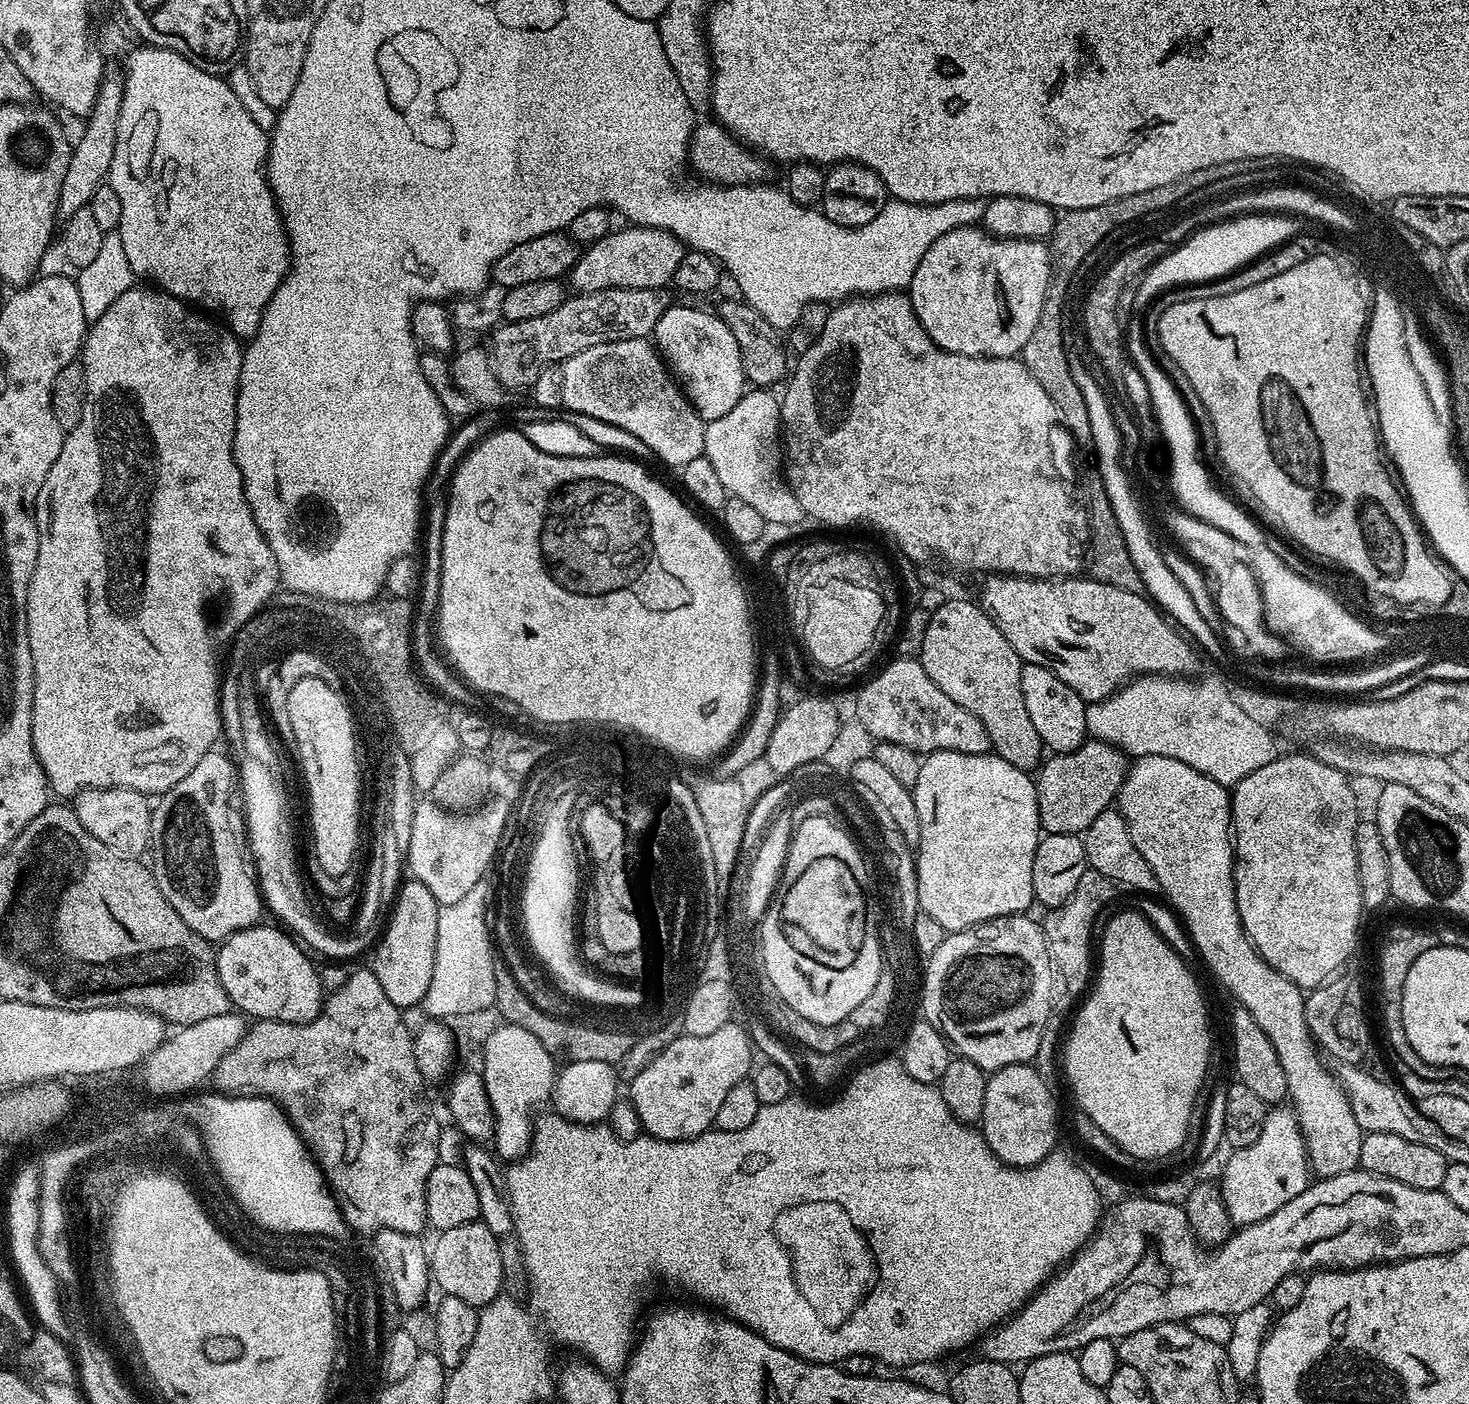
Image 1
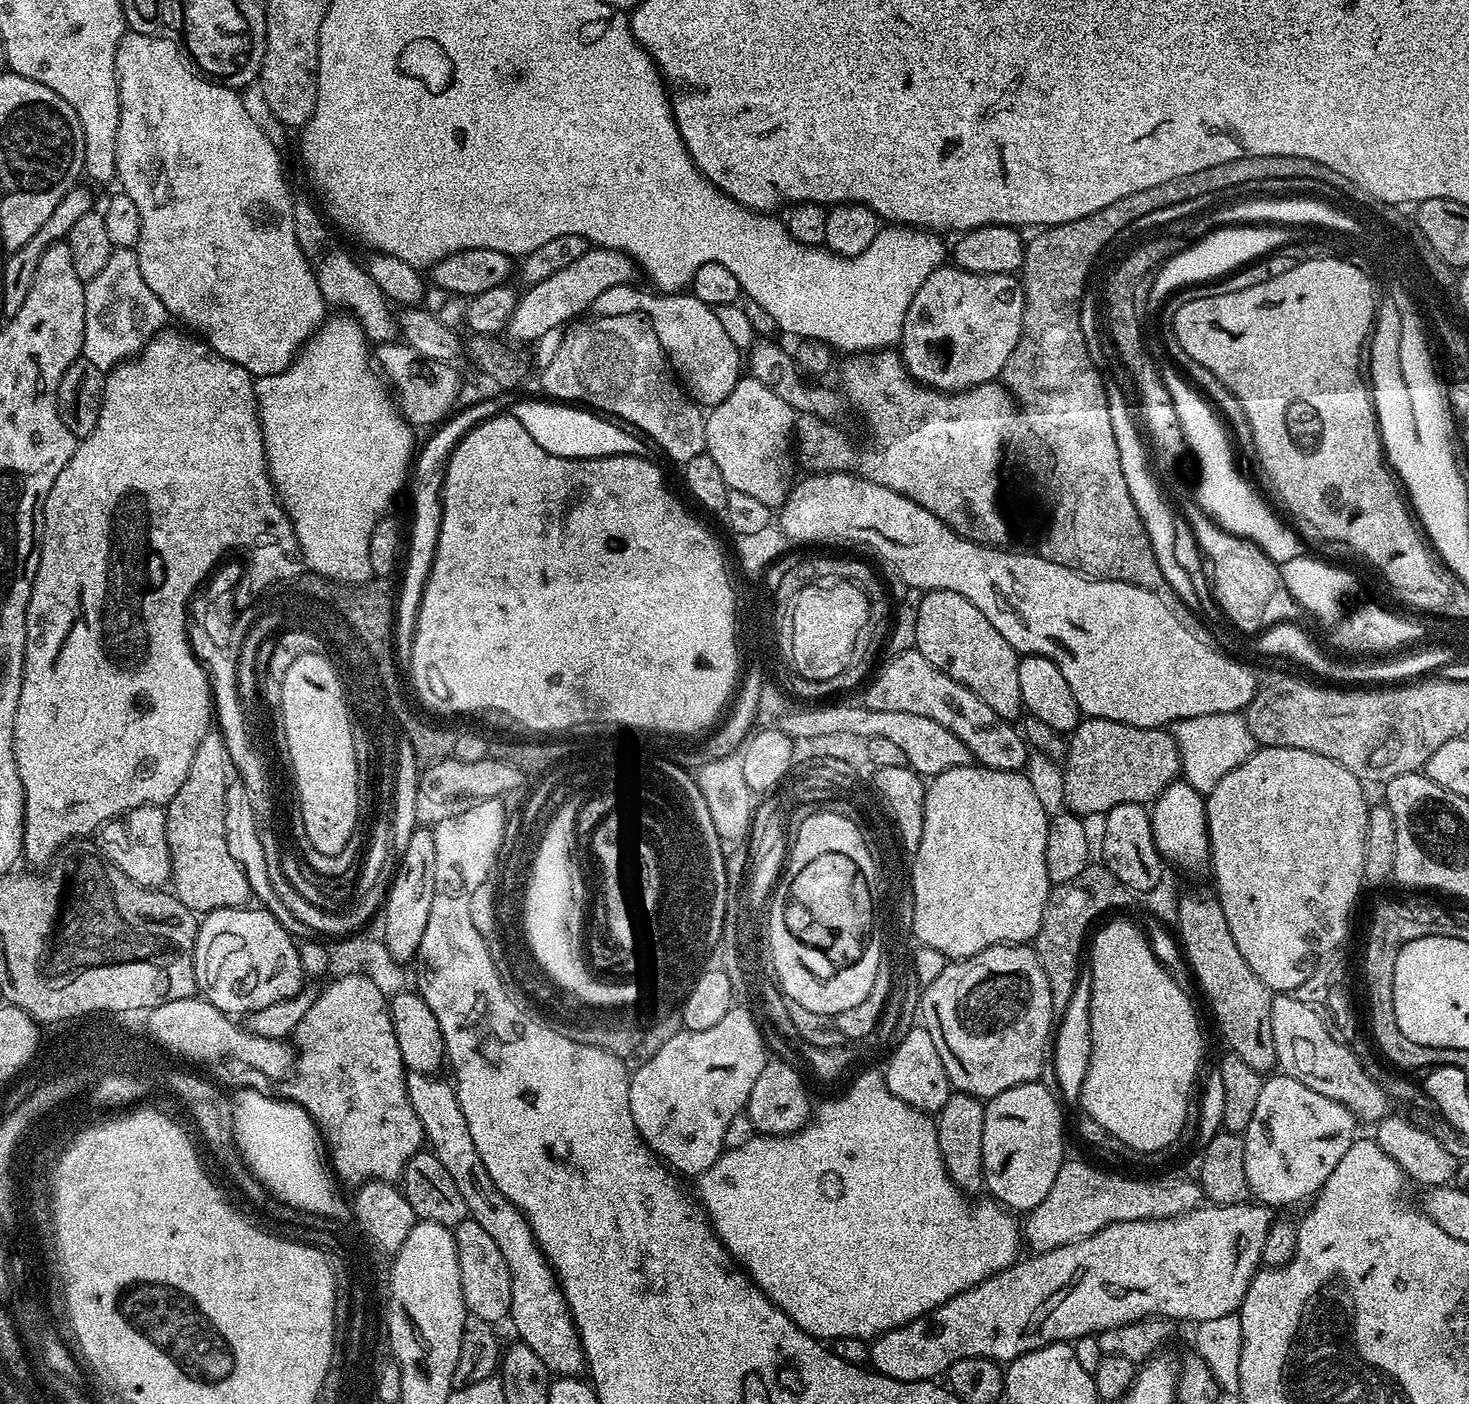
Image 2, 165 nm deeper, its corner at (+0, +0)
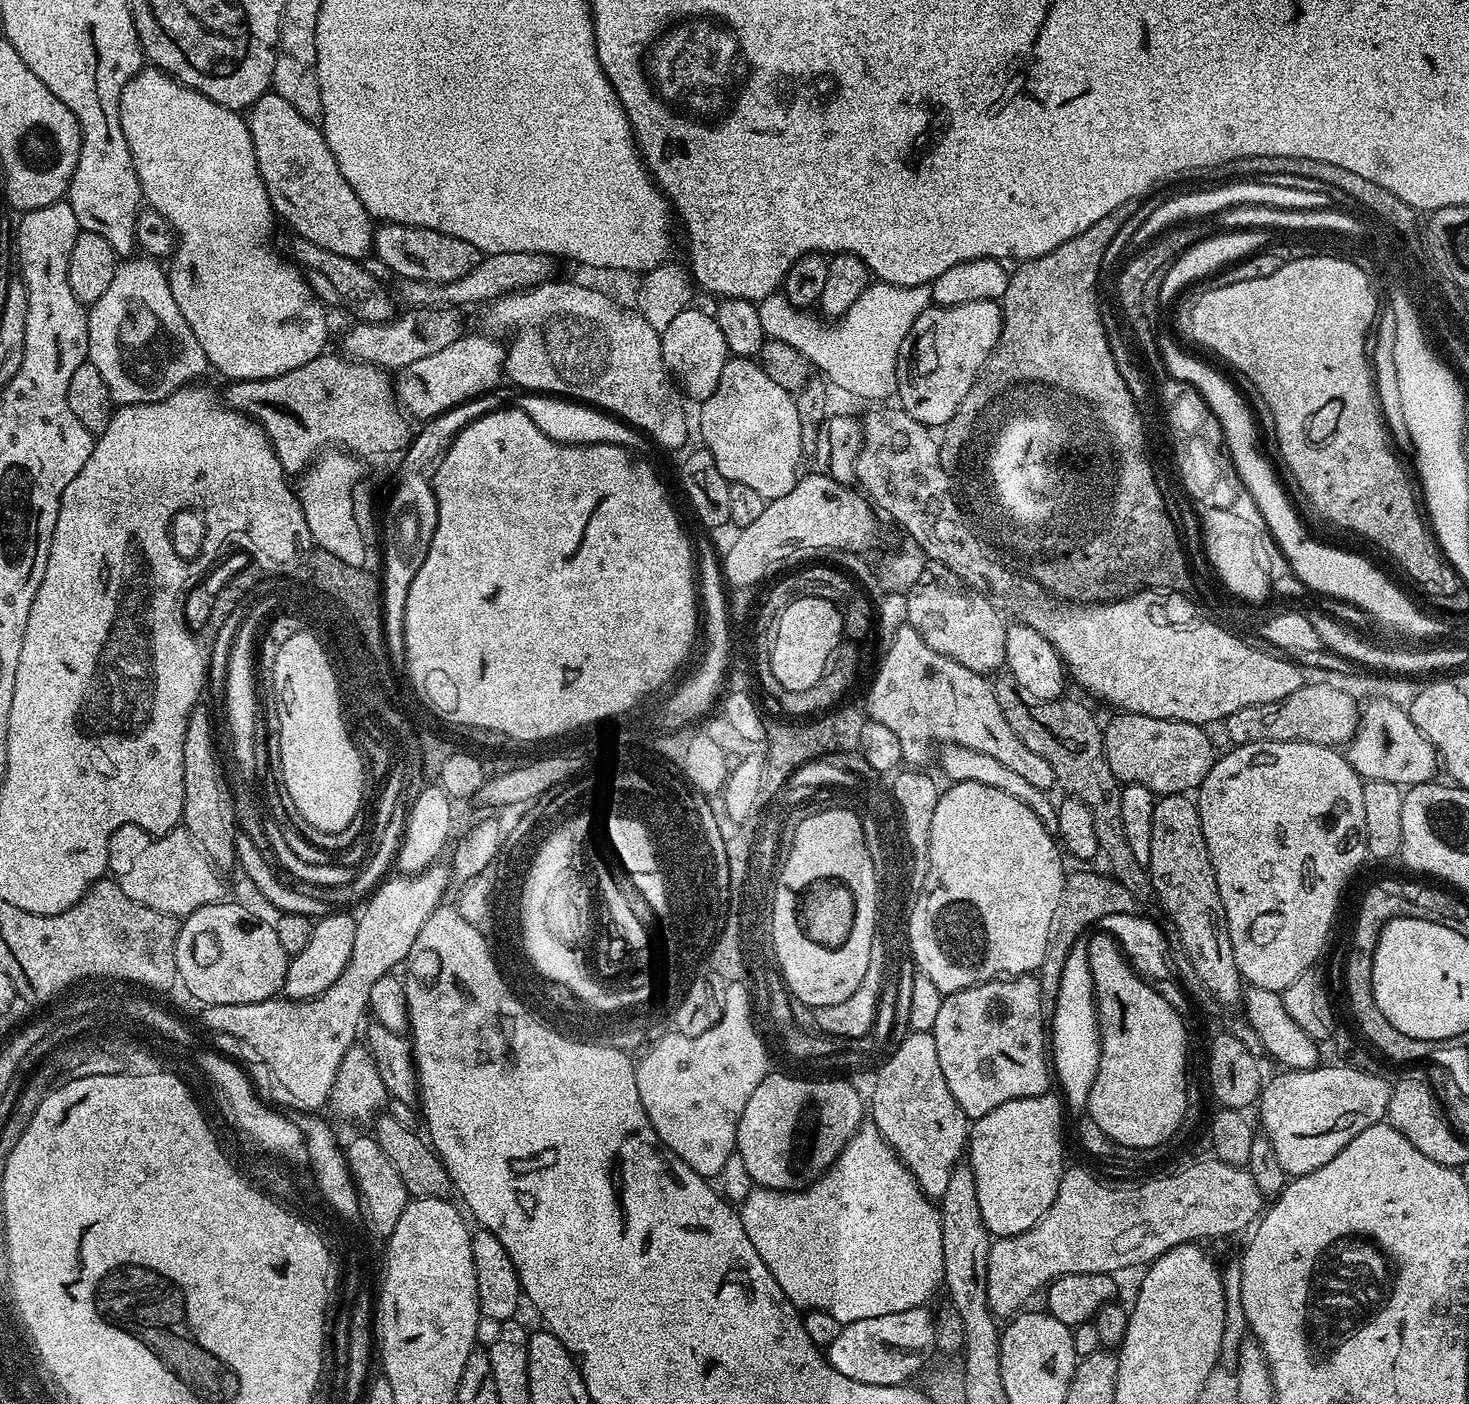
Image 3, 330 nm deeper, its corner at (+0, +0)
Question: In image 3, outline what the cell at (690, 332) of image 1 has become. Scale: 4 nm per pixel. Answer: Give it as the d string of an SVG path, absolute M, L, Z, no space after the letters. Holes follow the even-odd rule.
M697 306L686 307L680 314L671 319L670 326L660 333L660 349L662 358L669 373L678 385L679 391L683 393L689 401L706 402L714 394L718 387L719 379L730 353L726 346L726 338L722 338L722 330L718 330L718 322L711 311L703 312Z

